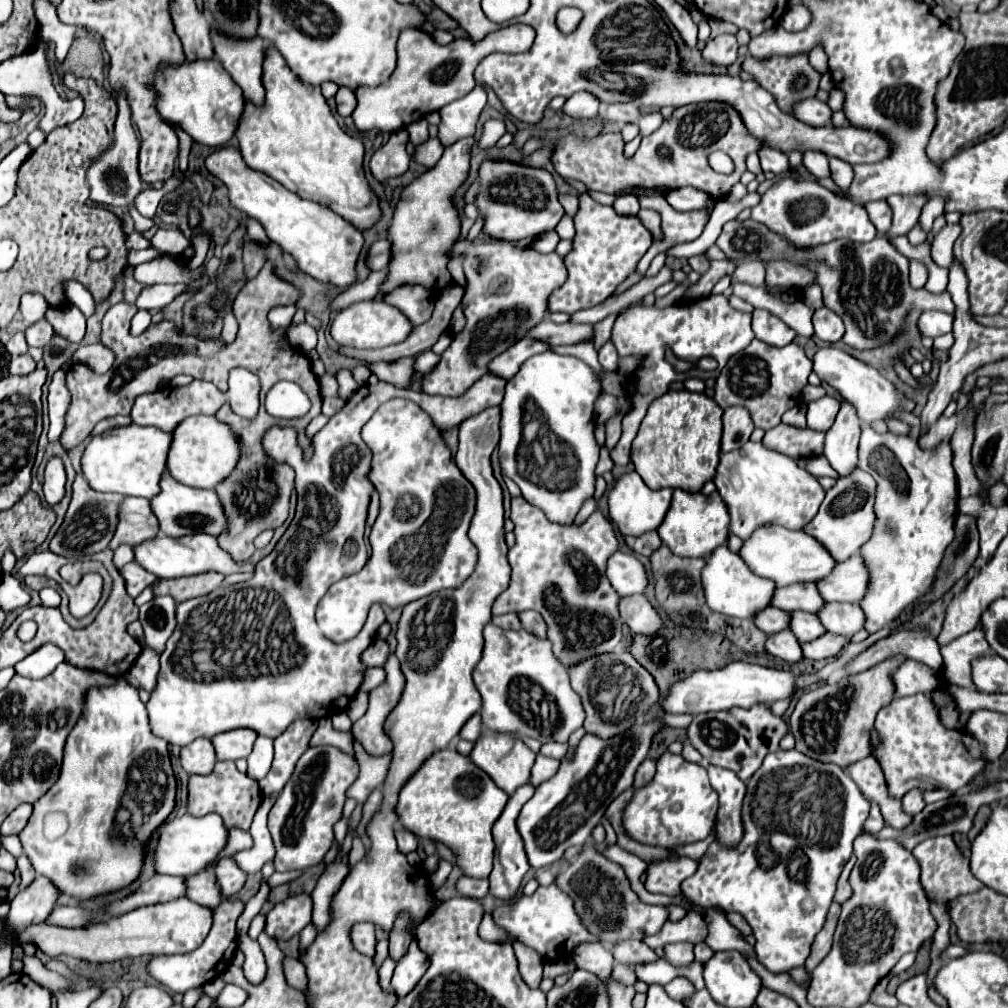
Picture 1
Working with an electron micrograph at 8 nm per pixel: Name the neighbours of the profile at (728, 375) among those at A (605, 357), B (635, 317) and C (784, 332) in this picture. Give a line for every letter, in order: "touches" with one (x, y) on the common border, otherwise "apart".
A: apart
B: touches (734, 355)
C: touches (773, 345)

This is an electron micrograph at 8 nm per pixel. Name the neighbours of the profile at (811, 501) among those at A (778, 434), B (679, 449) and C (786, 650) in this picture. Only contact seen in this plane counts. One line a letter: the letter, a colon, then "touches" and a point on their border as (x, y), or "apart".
A: touches (778, 451)
B: touches (716, 467)
C: apart

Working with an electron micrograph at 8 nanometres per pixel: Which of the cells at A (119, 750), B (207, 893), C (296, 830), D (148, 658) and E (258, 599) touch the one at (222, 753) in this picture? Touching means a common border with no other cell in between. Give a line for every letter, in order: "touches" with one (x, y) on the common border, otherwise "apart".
A: apart
B: apart
C: apart
D: apart
E: touches (237, 728)

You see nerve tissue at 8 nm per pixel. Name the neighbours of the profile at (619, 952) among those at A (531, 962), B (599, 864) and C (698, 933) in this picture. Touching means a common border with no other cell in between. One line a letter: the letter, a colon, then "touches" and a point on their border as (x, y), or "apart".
A: apart
B: touches (626, 939)
C: touches (648, 945)

